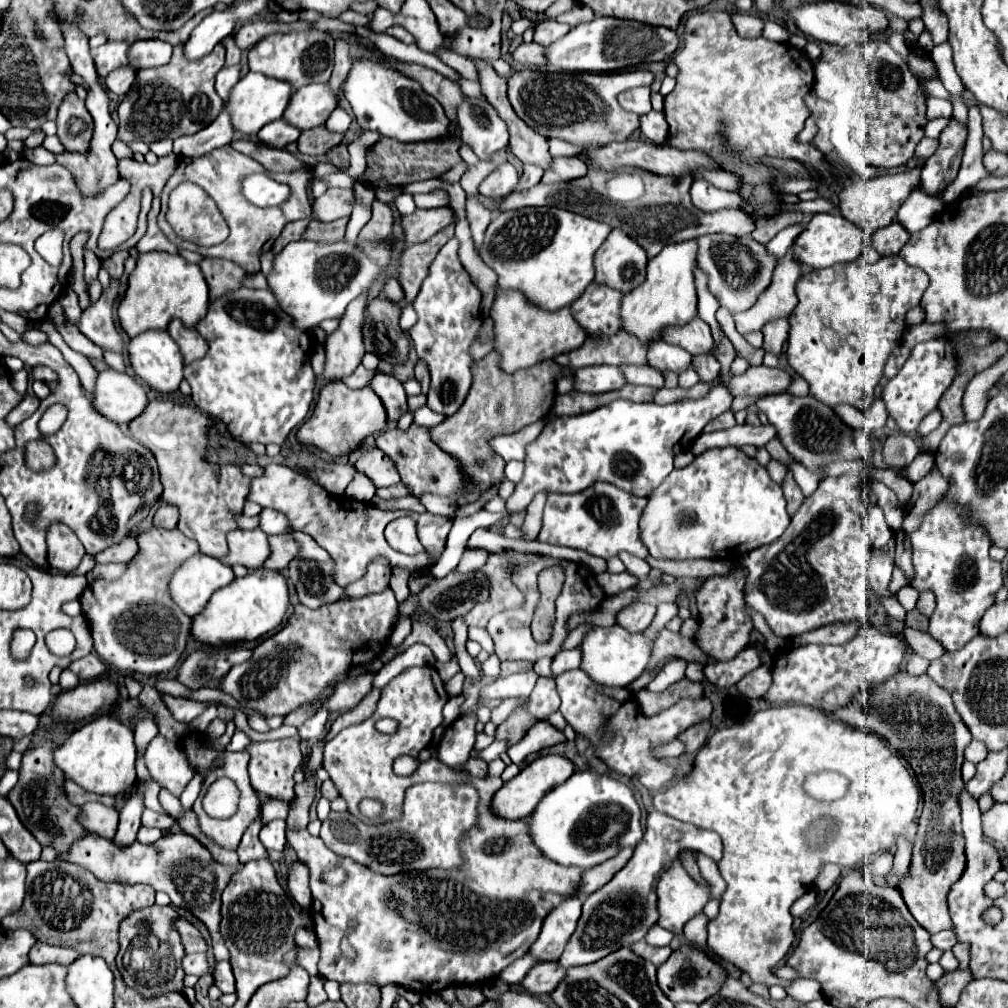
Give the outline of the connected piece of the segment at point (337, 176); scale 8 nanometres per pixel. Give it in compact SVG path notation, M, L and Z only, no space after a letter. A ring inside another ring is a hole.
M335 171L335 173L324 176L323 180L329 188L353 188L353 181L351 181L351 177L349 177L347 173L343 173L343 171Z

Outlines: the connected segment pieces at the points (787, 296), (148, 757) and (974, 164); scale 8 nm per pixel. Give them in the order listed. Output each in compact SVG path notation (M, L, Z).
M791 251L785 253L785 257L777 259L771 285L763 295L759 295L757 303L743 311L733 315L737 331L741 335L747 335L751 331L759 331L767 321L777 317L787 317L797 307L797 295L795 285L801 277L801 265L793 257Z
M155 737L149 743L145 751L145 763L151 777L175 797L183 793L185 785L195 775L195 769L187 763L187 757L183 755L183 747L163 737Z
M977 105L969 107L967 127L969 127L969 139L967 139L967 145L965 145L961 171L955 177L955 181L941 195L937 195L943 203L953 203L955 199L959 199L965 193L965 189L973 187L979 179L987 177L987 171L983 167L983 147L981 147L981 139L983 139L981 115L979 115Z

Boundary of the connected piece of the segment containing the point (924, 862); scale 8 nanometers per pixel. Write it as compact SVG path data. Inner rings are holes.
M901 671L867 695L867 705L859 701L835 711L835 719L869 729L895 747L913 767L923 791L923 811L917 819L917 837L907 877L899 881L899 893L907 909L929 933L951 929L947 893L965 869L963 831L959 813L959 791L965 789L961 779L963 751L971 741L971 733L951 703L951 695L939 687L929 675L909 677Z

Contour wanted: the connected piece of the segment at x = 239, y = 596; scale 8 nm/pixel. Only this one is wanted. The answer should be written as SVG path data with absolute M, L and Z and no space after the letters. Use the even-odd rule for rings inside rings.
M255 569L231 585L221 587L211 595L207 607L193 619L191 633L201 643L223 645L237 641L255 641L265 633L277 629L289 607L289 585L279 571Z

